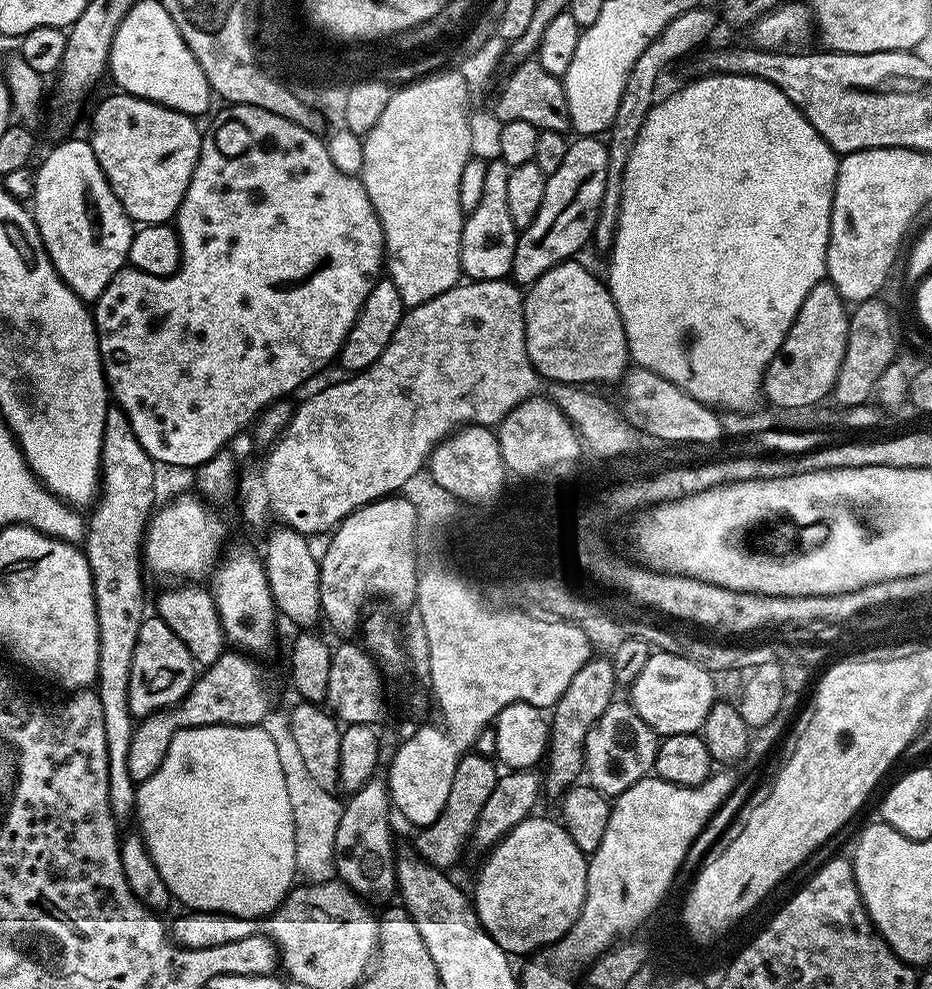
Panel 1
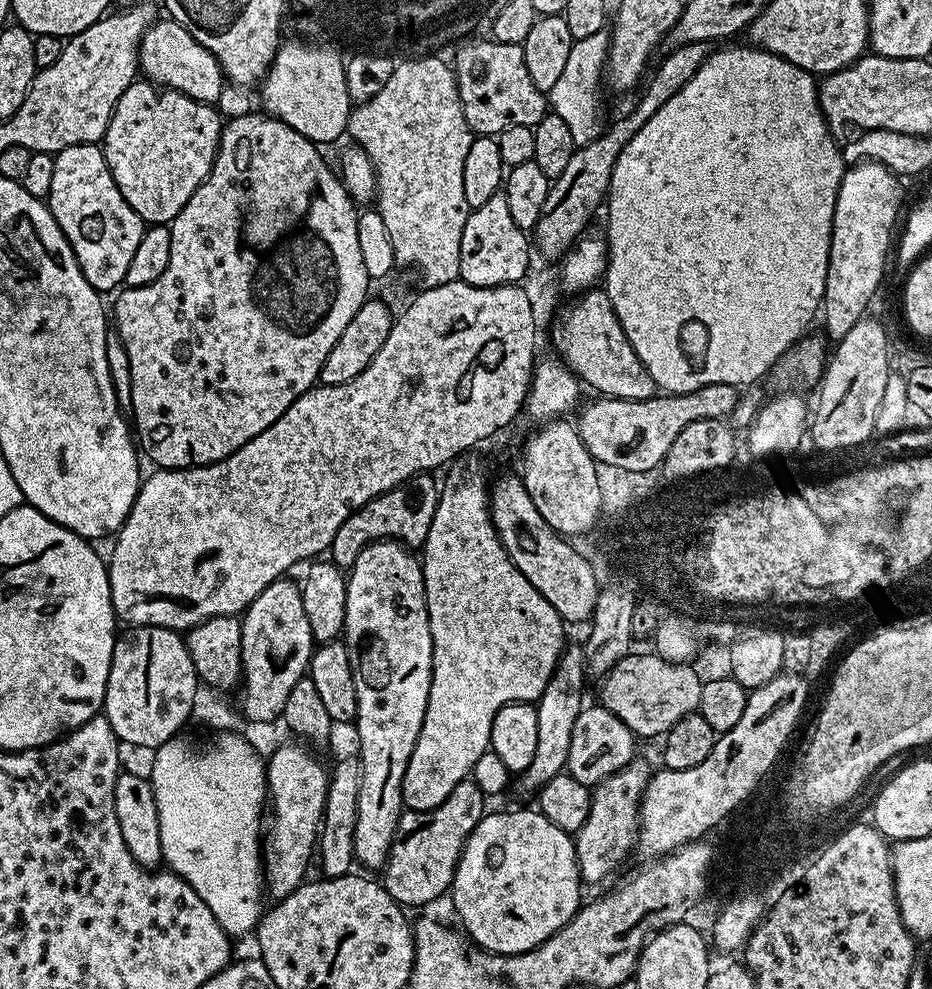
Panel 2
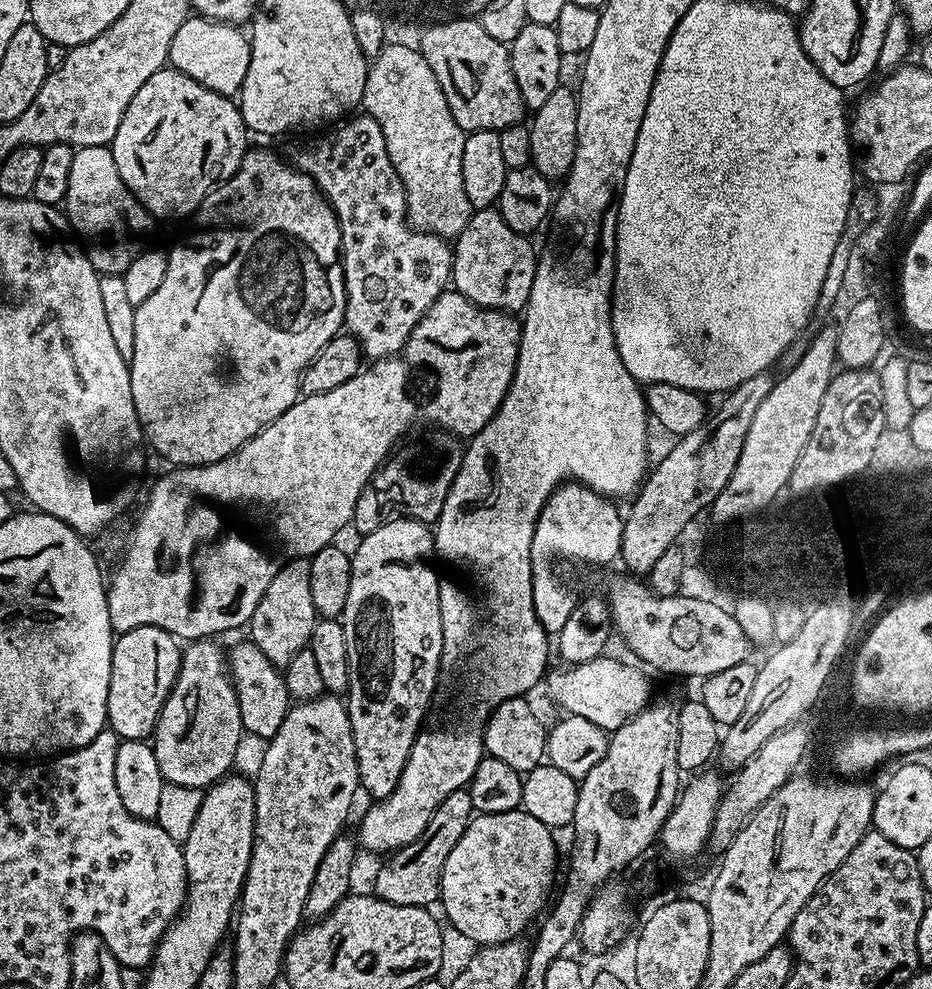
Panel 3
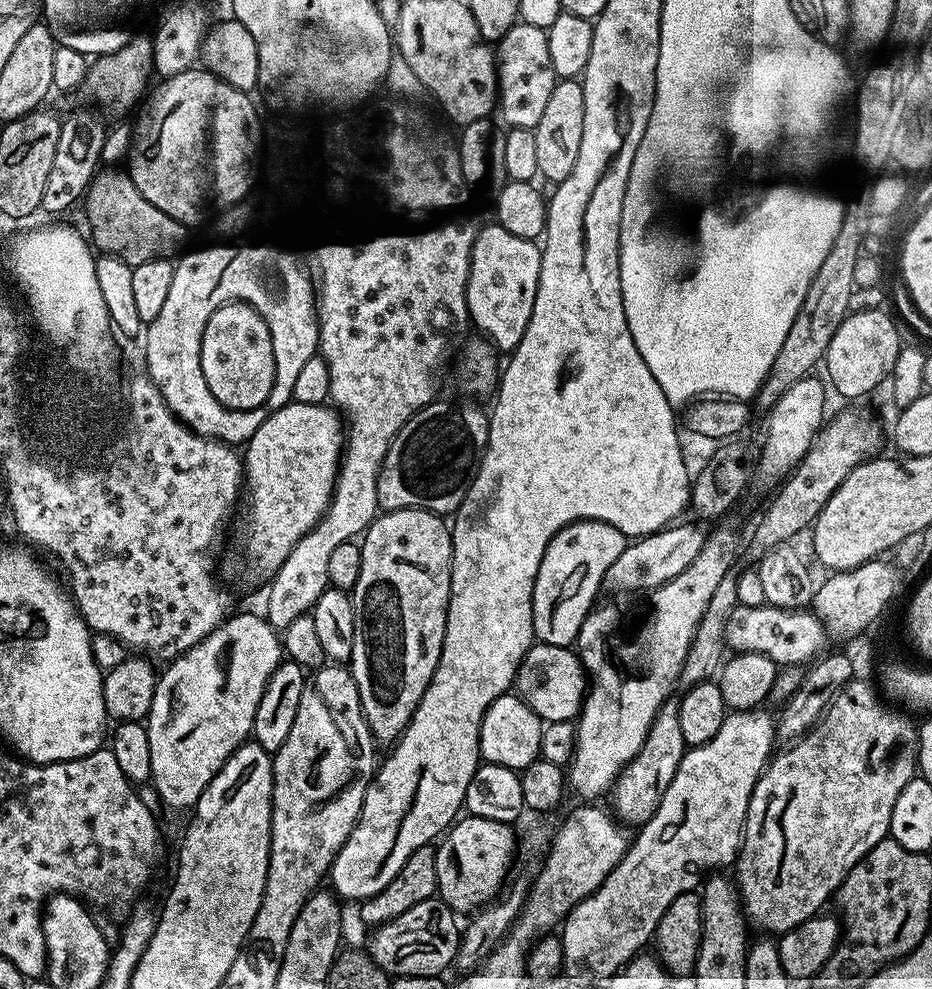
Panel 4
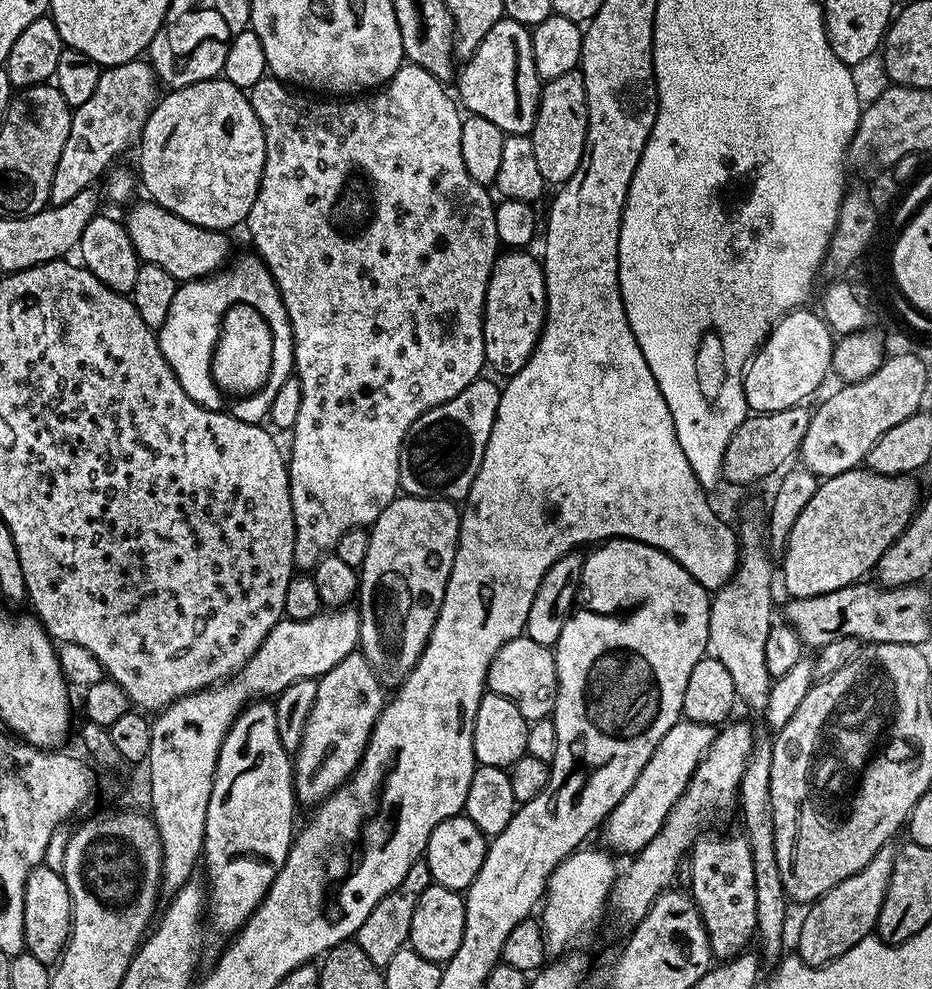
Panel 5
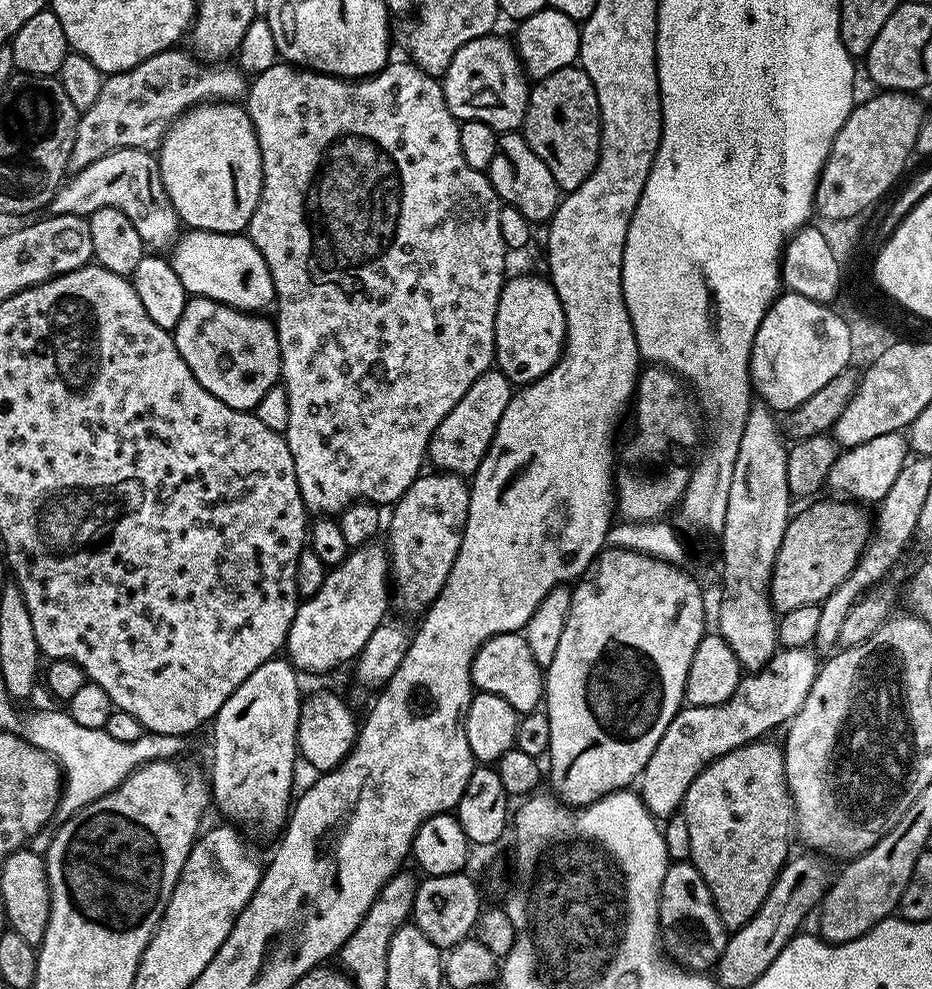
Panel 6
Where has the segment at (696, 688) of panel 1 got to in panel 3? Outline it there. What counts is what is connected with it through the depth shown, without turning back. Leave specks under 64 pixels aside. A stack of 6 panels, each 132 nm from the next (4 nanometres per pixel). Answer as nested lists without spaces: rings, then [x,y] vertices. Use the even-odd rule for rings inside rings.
[[[603,654],[592,661],[565,667],[564,673],[549,671],[546,676],[553,702],[561,704],[567,715],[586,718],[609,734],[634,719],[653,699],[652,684],[647,676],[649,673],[635,663],[623,664],[610,655]]]

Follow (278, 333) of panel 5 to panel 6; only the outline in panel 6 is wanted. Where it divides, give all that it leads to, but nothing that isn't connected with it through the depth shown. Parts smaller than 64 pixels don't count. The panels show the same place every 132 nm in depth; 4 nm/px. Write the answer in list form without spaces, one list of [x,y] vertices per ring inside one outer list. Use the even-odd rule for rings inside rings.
[[[194,296],[182,310],[182,318],[178,318],[178,326],[174,329],[178,354],[182,354],[194,378],[198,378],[200,385],[210,390],[214,398],[243,412],[255,410],[258,402],[262,402],[262,394],[266,394],[266,390],[270,390],[270,386],[281,379],[278,334],[275,323],[266,317],[264,314],[240,312],[237,308],[214,302],[205,296]]]

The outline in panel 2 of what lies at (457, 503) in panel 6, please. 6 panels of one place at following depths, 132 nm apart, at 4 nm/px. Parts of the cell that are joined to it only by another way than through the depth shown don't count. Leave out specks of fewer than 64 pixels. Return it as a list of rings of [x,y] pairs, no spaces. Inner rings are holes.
[[[376,540],[372,544],[366,545],[358,554],[358,558],[352,563],[350,571],[347,573],[348,593],[346,594],[346,622],[342,633],[342,642],[348,651],[350,666],[352,667],[352,677],[356,687],[356,697],[358,706],[356,707],[356,718],[354,729],[356,736],[360,739],[360,749],[358,755],[362,766],[362,790],[358,790],[358,814],[356,815],[356,825],[354,826],[354,850],[356,860],[364,863],[368,868],[383,869],[388,860],[388,851],[392,845],[392,839],[396,833],[396,827],[400,821],[400,813],[405,811],[404,803],[404,775],[406,766],[410,766],[410,754],[414,754],[414,746],[418,742],[418,734],[422,730],[422,722],[426,714],[426,706],[430,698],[430,682],[432,681],[432,635],[430,634],[430,618],[426,610],[426,594],[424,593],[424,570],[419,559],[411,556],[409,549],[401,544],[399,540]]]

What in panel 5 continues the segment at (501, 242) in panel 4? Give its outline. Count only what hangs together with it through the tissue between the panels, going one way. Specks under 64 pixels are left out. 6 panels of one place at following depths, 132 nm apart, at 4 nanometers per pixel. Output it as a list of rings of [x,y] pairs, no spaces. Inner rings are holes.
[[[508,250],[497,259],[484,299],[484,362],[489,369],[497,372],[495,375],[500,378],[507,378],[518,374],[526,366],[530,354],[536,348],[540,335],[544,329],[544,319],[548,309],[548,295],[544,285],[544,269],[541,261],[536,260],[524,250]]]

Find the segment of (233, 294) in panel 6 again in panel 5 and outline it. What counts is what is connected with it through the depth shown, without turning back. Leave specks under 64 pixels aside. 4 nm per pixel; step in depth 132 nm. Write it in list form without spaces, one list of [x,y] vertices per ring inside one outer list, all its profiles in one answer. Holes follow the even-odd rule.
[[[133,203],[133,208],[128,212],[128,220],[126,219],[129,237],[143,263],[162,266],[162,270],[166,270],[166,274],[173,276],[177,282],[200,280],[225,267],[229,256],[228,240],[224,237],[227,235],[223,231],[199,228],[186,222],[186,218],[167,212],[161,204],[147,203]]]

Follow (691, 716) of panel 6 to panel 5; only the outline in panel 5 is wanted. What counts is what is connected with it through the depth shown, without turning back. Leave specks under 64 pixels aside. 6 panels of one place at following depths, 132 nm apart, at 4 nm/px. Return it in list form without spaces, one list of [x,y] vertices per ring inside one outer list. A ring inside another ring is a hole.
[[[683,718],[673,728],[666,730],[650,762],[646,762],[642,774],[638,774],[634,786],[630,786],[622,802],[618,802],[618,806],[614,806],[614,810],[608,815],[606,829],[608,828],[608,836],[614,847],[621,848],[627,854],[635,854],[656,837],[674,802],[682,798],[694,770],[710,750],[716,734],[717,729],[713,725],[699,724]]]

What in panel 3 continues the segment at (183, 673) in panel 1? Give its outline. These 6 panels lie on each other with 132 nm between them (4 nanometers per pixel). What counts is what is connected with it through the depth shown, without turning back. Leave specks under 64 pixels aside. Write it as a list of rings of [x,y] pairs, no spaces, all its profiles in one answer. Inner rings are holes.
[[[138,626],[129,632],[119,633],[112,645],[112,669],[108,691],[107,727],[121,740],[148,740],[156,731],[156,719],[180,673],[181,645],[176,637],[158,626]]]

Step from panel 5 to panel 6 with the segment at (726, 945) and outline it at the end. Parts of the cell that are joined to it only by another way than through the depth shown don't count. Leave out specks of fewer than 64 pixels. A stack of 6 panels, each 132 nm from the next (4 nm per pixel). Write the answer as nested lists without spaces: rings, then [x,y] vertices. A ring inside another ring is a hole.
[[[768,738],[753,740],[750,744],[744,744],[742,747],[734,749],[733,752],[711,760],[697,774],[694,782],[690,782],[690,788],[684,795],[682,814],[686,818],[686,826],[690,826],[690,862],[698,870],[698,874],[702,874],[702,878],[706,878],[706,886],[710,886],[710,894],[714,898],[714,906],[718,910],[725,928],[729,930],[740,928],[746,922],[750,922],[750,918],[754,918],[758,906],[762,906],[762,902],[766,902],[766,894],[770,894],[770,886],[774,886],[778,874],[790,859],[788,847],[791,846],[792,840],[794,844],[794,813],[792,795],[788,792],[788,783],[784,773],[784,750],[779,743],[771,744],[770,741],[771,739]]]

